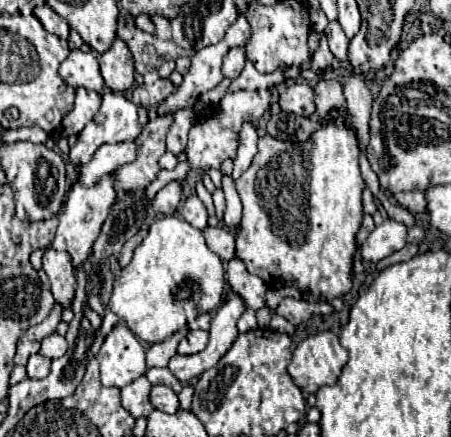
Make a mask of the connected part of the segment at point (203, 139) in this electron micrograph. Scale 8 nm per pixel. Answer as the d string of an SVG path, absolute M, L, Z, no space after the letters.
M237 90L231 94L225 94L217 108L211 108L201 120L197 120L189 132L189 144L185 148L187 152L187 162L189 168L199 172L199 170L209 170L209 168L221 168L223 160L235 158L237 146L239 146L239 130L243 122L253 122L259 120L267 110L271 102L271 90Z

